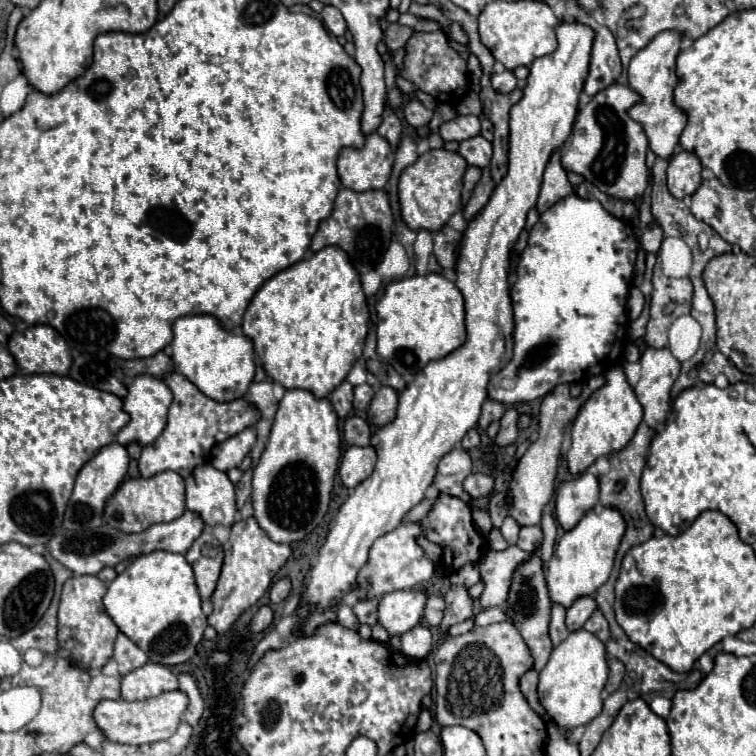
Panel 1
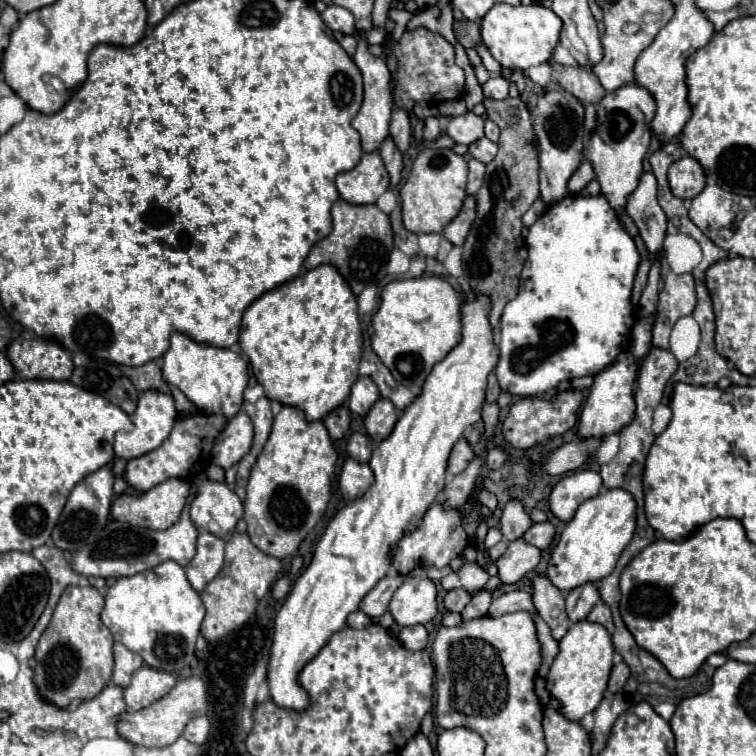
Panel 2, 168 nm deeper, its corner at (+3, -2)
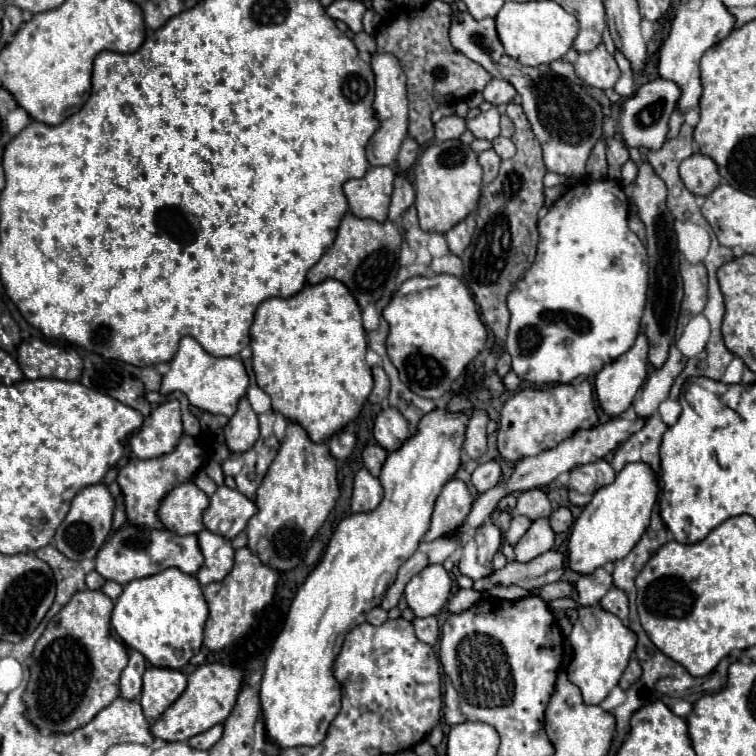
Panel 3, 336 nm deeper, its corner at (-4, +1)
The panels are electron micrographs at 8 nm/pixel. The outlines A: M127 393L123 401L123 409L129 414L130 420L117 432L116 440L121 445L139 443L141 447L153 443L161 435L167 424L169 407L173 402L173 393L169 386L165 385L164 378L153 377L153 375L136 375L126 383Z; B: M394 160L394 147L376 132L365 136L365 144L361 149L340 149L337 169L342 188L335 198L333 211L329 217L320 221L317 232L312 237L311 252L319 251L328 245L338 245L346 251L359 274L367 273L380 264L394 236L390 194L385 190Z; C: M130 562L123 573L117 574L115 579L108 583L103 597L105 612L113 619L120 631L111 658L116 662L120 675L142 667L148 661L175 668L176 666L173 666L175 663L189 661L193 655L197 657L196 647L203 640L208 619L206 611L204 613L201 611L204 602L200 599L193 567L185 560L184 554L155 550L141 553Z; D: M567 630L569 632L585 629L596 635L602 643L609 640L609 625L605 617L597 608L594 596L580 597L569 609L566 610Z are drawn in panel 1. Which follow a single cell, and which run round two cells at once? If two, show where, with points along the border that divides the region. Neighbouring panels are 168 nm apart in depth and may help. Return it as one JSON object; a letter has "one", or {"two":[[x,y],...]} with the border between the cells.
{"A":"one","B":{"two":[[342,186],[344,185],[357,191],[371,188],[384,189]]},"C":{"two":[[120,632],[132,640],[149,660]]},"D":{"two":[[597,610],[588,617],[582,625],[583,628]]}}

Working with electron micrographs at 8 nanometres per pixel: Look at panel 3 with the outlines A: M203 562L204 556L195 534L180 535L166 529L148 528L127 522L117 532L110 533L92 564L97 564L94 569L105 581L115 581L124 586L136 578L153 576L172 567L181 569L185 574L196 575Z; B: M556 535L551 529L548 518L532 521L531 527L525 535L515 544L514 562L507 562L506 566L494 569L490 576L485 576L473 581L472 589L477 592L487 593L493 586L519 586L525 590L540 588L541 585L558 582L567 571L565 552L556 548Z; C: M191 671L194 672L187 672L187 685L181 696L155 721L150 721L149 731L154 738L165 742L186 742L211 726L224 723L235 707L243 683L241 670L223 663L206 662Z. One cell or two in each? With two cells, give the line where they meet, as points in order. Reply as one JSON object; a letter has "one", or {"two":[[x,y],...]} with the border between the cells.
{"A":"one","B":{"two":[[554,549],[549,549],[529,561],[514,561]]},"C":"one"}

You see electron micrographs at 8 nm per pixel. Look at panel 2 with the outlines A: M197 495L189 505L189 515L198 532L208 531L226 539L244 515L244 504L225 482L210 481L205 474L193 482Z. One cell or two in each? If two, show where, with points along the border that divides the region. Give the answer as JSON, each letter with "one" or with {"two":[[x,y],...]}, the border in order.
{"A":"one"}

